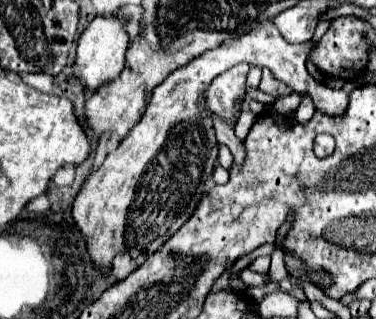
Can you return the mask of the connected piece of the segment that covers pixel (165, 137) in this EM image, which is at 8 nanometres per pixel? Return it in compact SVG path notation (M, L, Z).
M267 19L245 35L205 51L155 87L151 103L127 139L87 177L73 203L73 219L87 239L87 251L103 271L111 269L111 261L119 253L133 257L153 253L173 237L197 209L219 153L209 109L205 107L205 91L223 71L237 63L267 67L275 79L293 87L295 93L309 95L319 113L337 117L347 111L349 93L359 85L349 81L341 89L329 89L325 83L315 81L305 67L307 51L309 47L287 43L273 21Z

